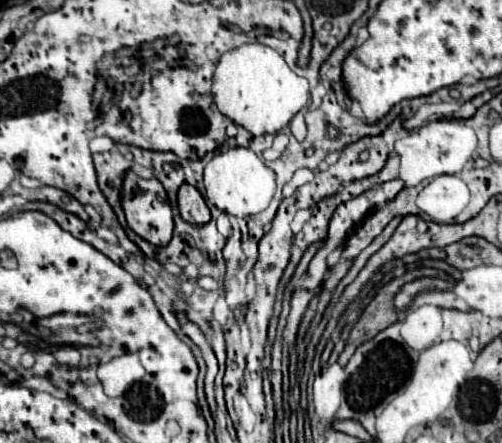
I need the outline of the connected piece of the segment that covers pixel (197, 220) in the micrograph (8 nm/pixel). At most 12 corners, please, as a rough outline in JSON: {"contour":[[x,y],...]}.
{"contour":[[184,183],[178,191],[182,219],[192,225],[210,221],[198,189]]}

